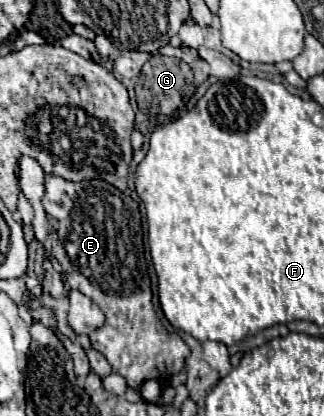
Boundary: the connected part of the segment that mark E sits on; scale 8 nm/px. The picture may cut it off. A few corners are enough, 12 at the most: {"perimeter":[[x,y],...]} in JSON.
{"perimeter":[[45,175],[51,253],[131,389],[189,347],[153,311],[139,205]]}

